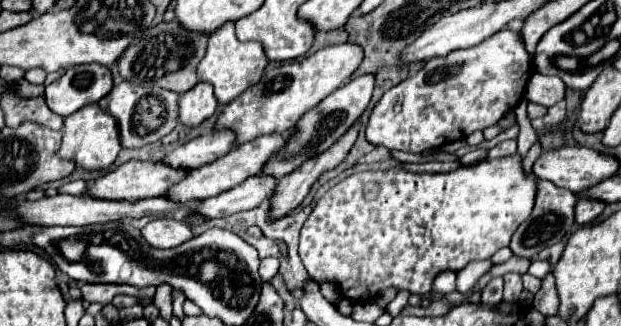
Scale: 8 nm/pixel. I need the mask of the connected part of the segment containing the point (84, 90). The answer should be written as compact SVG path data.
M83 64L69 68L59 80L47 86L47 106L67 118L87 104L99 102L113 88L111 70L101 64Z

